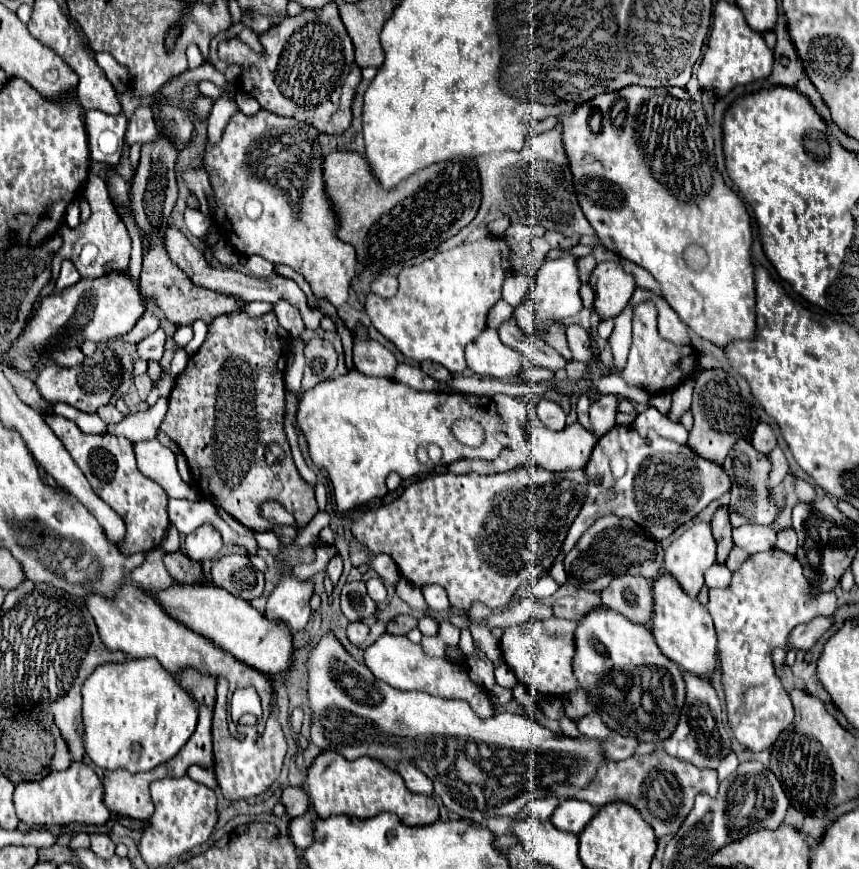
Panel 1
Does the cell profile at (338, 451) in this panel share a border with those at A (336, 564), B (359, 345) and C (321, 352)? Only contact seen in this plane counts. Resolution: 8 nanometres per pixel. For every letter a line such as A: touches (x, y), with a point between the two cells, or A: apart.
A: apart
B: touches (372, 375)
C: touches (317, 384)

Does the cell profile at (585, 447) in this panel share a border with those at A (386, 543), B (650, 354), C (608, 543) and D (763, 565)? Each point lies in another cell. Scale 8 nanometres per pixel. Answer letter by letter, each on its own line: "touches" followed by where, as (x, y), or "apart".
A: touches (556, 471)
B: apart
C: apart
D: apart

